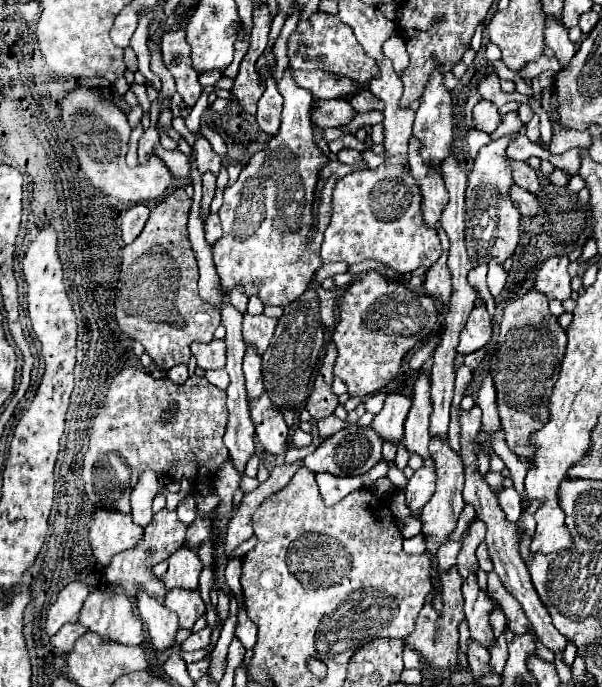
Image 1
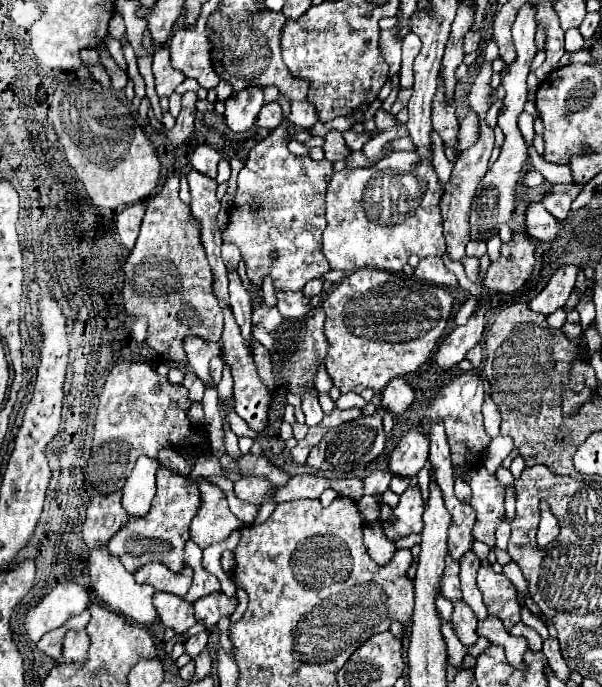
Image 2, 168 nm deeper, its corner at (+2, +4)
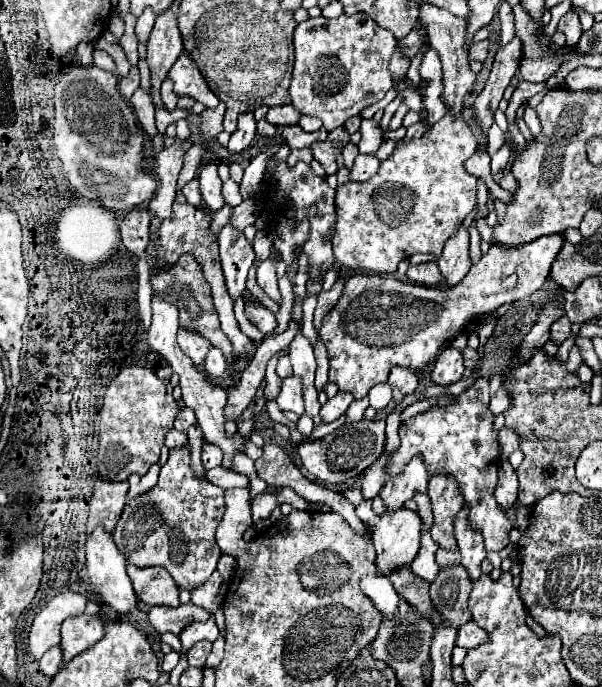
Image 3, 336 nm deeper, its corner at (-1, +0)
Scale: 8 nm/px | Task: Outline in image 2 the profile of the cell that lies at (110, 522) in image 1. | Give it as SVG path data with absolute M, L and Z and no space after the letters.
M118 490L106 496L92 496L92 500L88 500L84 528L80 528L80 536L88 548L106 544L128 522L128 512L122 508L120 496L122 492Z

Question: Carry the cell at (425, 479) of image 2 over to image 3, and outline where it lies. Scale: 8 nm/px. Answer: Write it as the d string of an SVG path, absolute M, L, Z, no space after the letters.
M431 530L423 532L421 536L421 550L415 556L415 560L411 562L411 568L417 576L421 576L423 580L433 582L439 574L439 566L435 562L435 552L439 550L439 544L431 538Z

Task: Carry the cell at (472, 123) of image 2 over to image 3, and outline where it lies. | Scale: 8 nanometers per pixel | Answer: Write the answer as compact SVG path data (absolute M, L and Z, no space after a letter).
M461 116L441 118L431 126L431 130L413 142L397 144L395 152L381 162L379 172L367 182L345 182L337 186L335 206L337 224L333 236L333 256L341 268L365 274L393 274L401 260L413 254L425 252L433 254L437 260L443 252L445 240L451 232L465 220L465 216L477 204L477 178L467 174L463 162L477 150L477 138Z

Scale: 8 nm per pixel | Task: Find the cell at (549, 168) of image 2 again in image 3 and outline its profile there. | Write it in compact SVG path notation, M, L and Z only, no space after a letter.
M519 78L519 86L515 88L513 98L509 100L509 108L505 110L505 114L507 114L507 122L509 122L509 132L511 132L511 136L515 138L515 144L517 144L517 148L519 148L519 150L523 150L527 142L525 142L523 134L519 132L515 112L517 112L517 108L519 108L519 106L523 106L523 104L525 104L525 102L527 102L531 96L539 94L543 88L545 88L545 84L543 84L543 82L535 84L535 82L527 82L527 80Z

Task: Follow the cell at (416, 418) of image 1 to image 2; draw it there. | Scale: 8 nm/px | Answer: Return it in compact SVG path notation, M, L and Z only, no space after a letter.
M414 426L408 430L406 436L398 442L394 448L390 462L388 462L388 472L404 478L416 476L428 460L428 438L422 434L420 426Z

